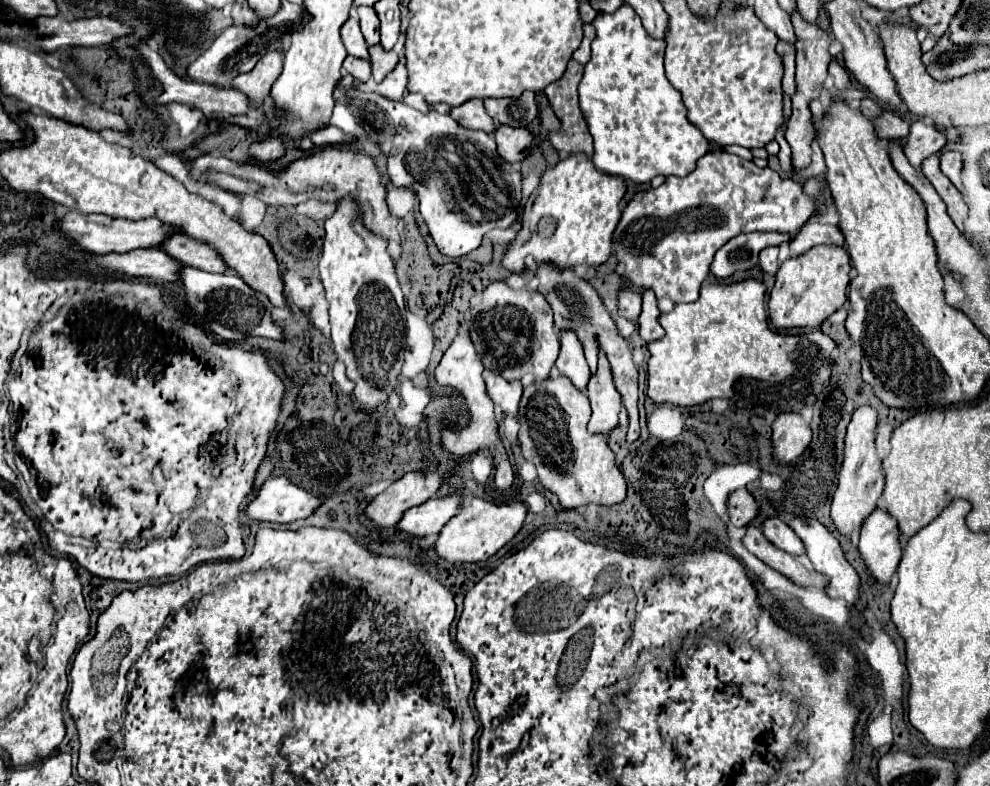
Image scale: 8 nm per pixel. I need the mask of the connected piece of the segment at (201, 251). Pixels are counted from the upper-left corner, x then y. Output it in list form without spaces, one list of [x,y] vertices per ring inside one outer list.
[[[174,234],[172,238],[168,238],[168,242],[164,242],[164,246],[158,248],[168,250],[168,254],[172,254],[172,258],[176,258],[176,262],[180,262],[182,266],[194,266],[206,272],[220,272],[220,274],[228,270],[214,248],[186,234]]]

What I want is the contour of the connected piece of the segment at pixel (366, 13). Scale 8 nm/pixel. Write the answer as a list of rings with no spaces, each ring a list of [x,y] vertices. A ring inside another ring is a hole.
[[[360,6],[360,8],[358,8],[358,16],[360,16],[360,28],[362,28],[362,34],[364,34],[364,38],[366,38],[366,44],[368,44],[368,46],[378,44],[378,42],[380,42],[380,32],[378,32],[380,20],[378,20],[374,8],[370,8],[370,6]]]

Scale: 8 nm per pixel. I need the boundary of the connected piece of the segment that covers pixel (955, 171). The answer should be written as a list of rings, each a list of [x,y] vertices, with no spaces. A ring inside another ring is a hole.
[[[940,152],[940,170],[952,180],[954,186],[960,184],[960,168],[962,168],[962,160],[958,152]]]

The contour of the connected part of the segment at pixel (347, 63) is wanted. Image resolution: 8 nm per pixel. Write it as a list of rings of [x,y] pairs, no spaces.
[[[346,56],[344,60],[344,70],[348,74],[352,74],[356,80],[360,82],[366,82],[370,78],[370,62],[368,60],[362,60],[362,58],[352,58],[352,56]]]

